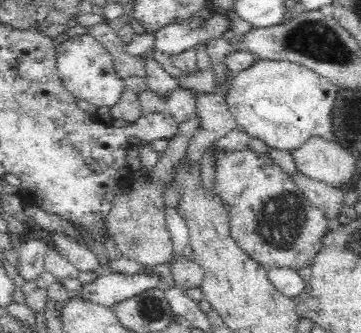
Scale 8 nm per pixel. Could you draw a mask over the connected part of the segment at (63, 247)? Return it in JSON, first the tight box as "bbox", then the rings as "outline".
{"bbox":[51,232,102,274],"outline":[[[62,232],[51,233],[51,243],[55,245],[54,249],[73,263],[80,272],[96,271],[100,274],[102,268],[99,259],[85,244]]]}

